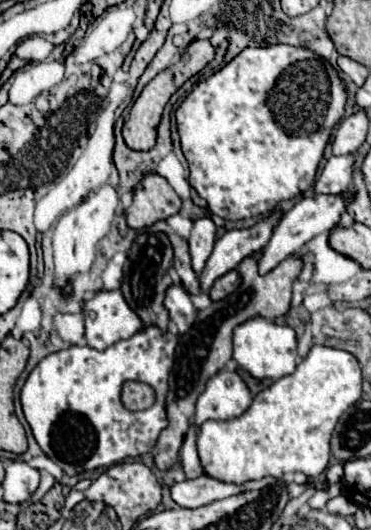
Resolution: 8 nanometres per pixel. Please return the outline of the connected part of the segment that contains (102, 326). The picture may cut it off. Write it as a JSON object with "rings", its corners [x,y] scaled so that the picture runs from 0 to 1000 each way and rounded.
{"rings":[[[267,549],[245,568],[229,572],[229,640],[251,658],[283,658],[321,640],[342,640],[385,617],[385,606],[348,583],[326,549]]]}

